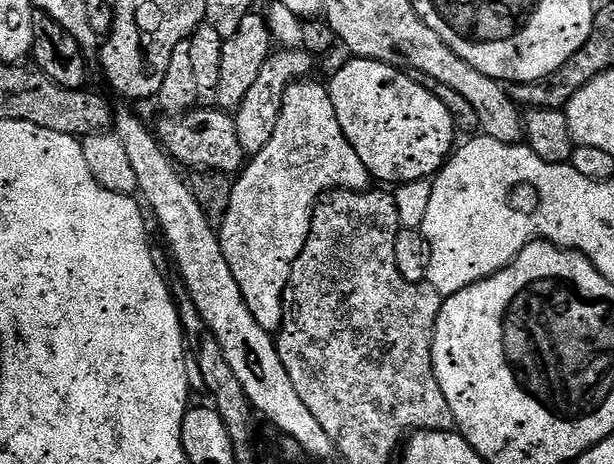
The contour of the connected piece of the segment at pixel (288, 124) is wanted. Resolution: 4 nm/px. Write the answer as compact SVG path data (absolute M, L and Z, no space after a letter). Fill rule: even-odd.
M305 77L288 84L282 99L282 113L278 113L278 125L274 125L274 137L270 137L262 153L251 156L246 166L233 182L230 193L230 209L226 217L218 224L218 234L222 253L226 253L226 265L246 297L246 309L262 325L262 329L279 332L284 320L284 290L290 281L294 261L302 253L308 240L312 214L320 196L337 189L346 191L366 191L370 187L370 176L362 157L354 153L354 145L346 141L342 125L338 125L338 113L334 113L334 101L322 82L315 83L315 78Z

